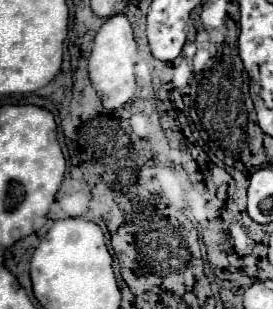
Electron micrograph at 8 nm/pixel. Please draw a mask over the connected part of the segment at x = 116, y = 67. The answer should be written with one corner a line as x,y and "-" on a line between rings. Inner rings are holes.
110,16
94,38
94,48
88,58
88,74
96,94
102,100
102,106
108,110
122,108
136,92
136,78
134,78
134,64
136,64
138,46
132,36
132,26
126,16

